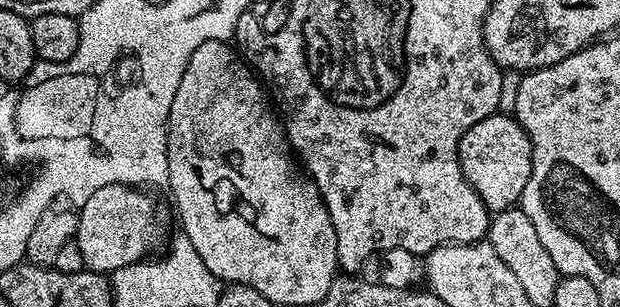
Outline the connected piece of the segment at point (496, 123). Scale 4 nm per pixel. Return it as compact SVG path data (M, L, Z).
M494 114L475 122L475 126L465 131L459 142L459 158L466 182L490 213L496 214L520 201L527 178L531 178L533 144L516 118L509 114Z

